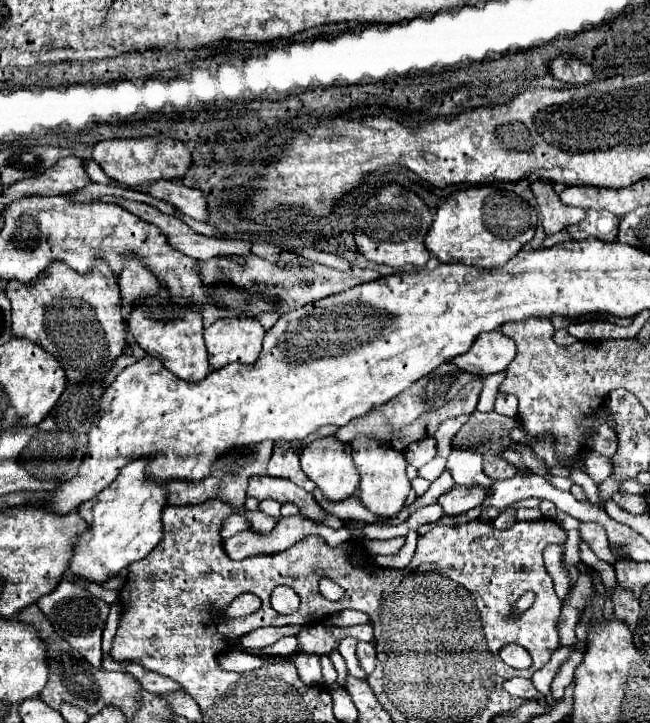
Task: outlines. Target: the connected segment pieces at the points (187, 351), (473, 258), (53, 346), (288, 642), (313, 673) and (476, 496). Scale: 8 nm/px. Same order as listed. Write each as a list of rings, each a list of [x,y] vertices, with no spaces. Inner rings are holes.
[[[160,288],[158,294],[148,298],[138,298],[132,306],[132,314],[128,318],[128,330],[140,344],[144,352],[158,358],[172,374],[188,382],[200,382],[208,376],[208,354],[202,340],[202,314],[200,308],[182,296],[170,296]]]
[[[528,180],[518,184],[470,186],[456,190],[436,212],[426,234],[426,248],[444,264],[468,264],[478,268],[504,266],[532,240],[538,226],[536,198]]]
[[[94,258],[94,268],[86,274],[78,274],[68,264],[56,260],[36,282],[22,284],[10,280],[6,298],[12,306],[14,336],[28,338],[54,354],[66,374],[68,368],[78,368],[106,376],[114,360],[124,352],[126,324],[120,314],[120,290],[104,258]]]
[[[288,636],[288,638],[280,638],[276,644],[272,644],[270,648],[262,648],[262,650],[246,650],[246,652],[256,652],[256,654],[280,654],[280,656],[292,656],[298,648],[298,638],[296,636]]]
[[[298,652],[298,654],[292,658],[292,662],[294,662],[296,670],[298,670],[298,678],[300,678],[306,686],[320,686],[320,684],[324,684],[318,654]]]
[[[454,484],[454,488],[446,494],[440,496],[440,506],[444,508],[444,514],[462,514],[470,508],[480,506],[480,502],[484,500],[486,490],[482,490],[482,486],[460,486]]]

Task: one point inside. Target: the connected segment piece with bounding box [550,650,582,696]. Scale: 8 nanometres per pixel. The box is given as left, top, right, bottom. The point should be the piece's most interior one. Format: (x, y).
(564, 678)

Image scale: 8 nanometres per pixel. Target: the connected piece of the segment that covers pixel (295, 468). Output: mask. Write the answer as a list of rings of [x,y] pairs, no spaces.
[[[276,442],[274,444],[274,454],[268,462],[268,476],[278,476],[278,478],[288,478],[300,488],[312,492],[316,484],[306,478],[304,470],[300,468],[298,462],[298,452],[300,452],[302,442]]]

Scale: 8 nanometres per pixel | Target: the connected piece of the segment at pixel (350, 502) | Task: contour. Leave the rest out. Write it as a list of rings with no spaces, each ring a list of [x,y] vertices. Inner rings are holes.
[[[316,488],[316,490],[314,490],[314,498],[318,500],[318,504],[320,504],[326,512],[332,512],[332,514],[336,514],[336,516],[342,518],[342,520],[360,520],[360,522],[366,522],[366,524],[384,520],[382,516],[370,512],[356,496],[354,496],[354,498],[348,498],[346,502],[328,502],[328,500],[324,498],[324,494],[320,494],[320,490]]]

